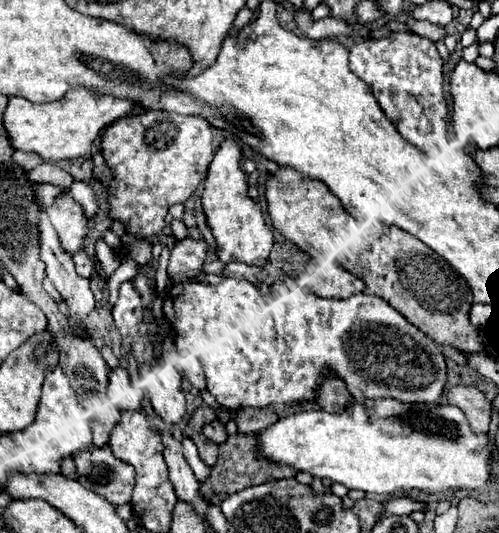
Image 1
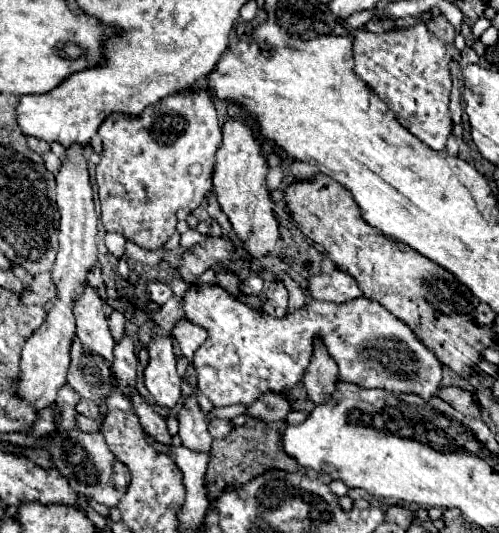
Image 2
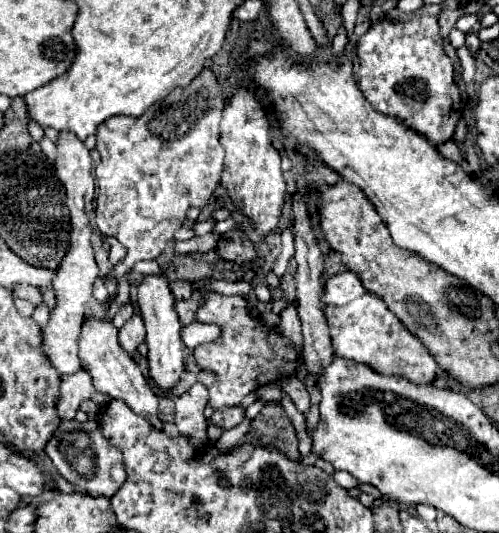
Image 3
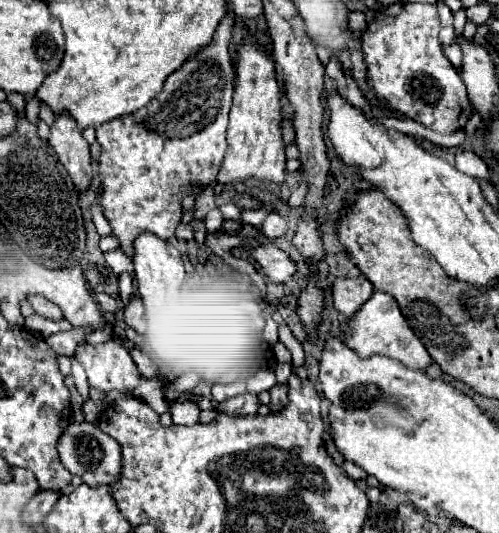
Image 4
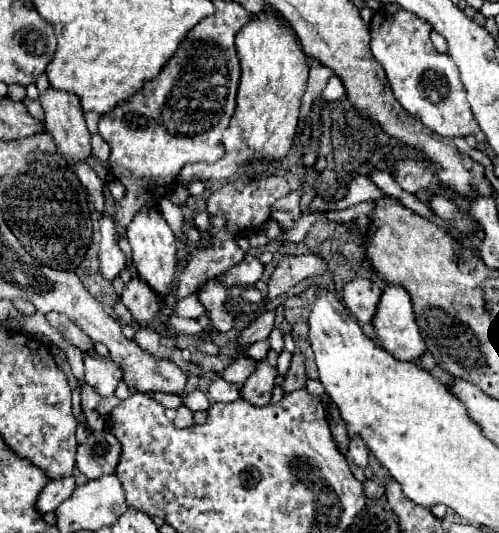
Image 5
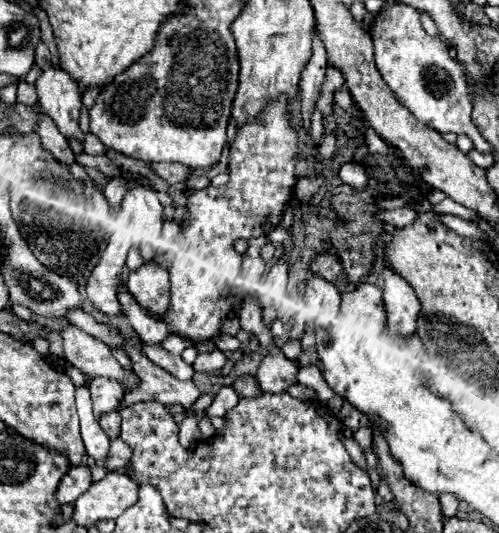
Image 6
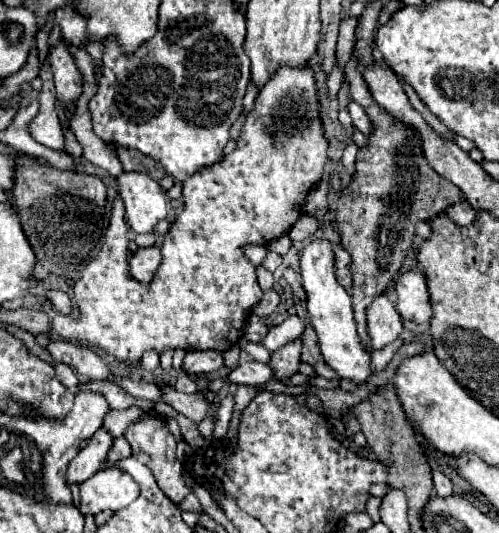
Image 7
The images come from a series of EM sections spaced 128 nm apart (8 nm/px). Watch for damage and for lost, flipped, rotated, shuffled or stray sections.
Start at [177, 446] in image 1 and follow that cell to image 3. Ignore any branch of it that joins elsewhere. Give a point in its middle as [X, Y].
[114, 373]

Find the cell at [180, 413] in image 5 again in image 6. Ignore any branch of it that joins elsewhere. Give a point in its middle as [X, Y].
[190, 427]

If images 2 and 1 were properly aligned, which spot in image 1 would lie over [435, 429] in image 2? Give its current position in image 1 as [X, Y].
[440, 425]

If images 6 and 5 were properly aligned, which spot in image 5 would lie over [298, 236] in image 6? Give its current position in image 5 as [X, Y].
[304, 239]

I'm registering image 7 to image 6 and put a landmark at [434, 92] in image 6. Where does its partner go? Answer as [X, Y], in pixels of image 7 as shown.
[440, 95]

